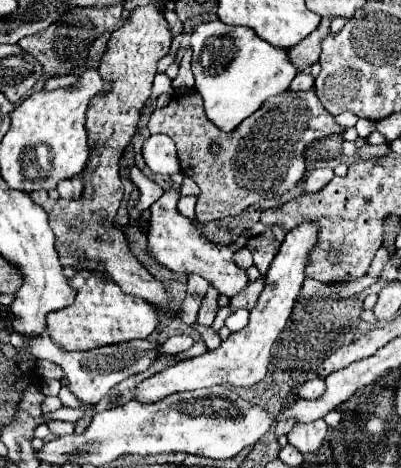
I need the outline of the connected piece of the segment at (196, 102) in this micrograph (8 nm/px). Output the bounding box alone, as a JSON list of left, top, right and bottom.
[148,89,344,225]

